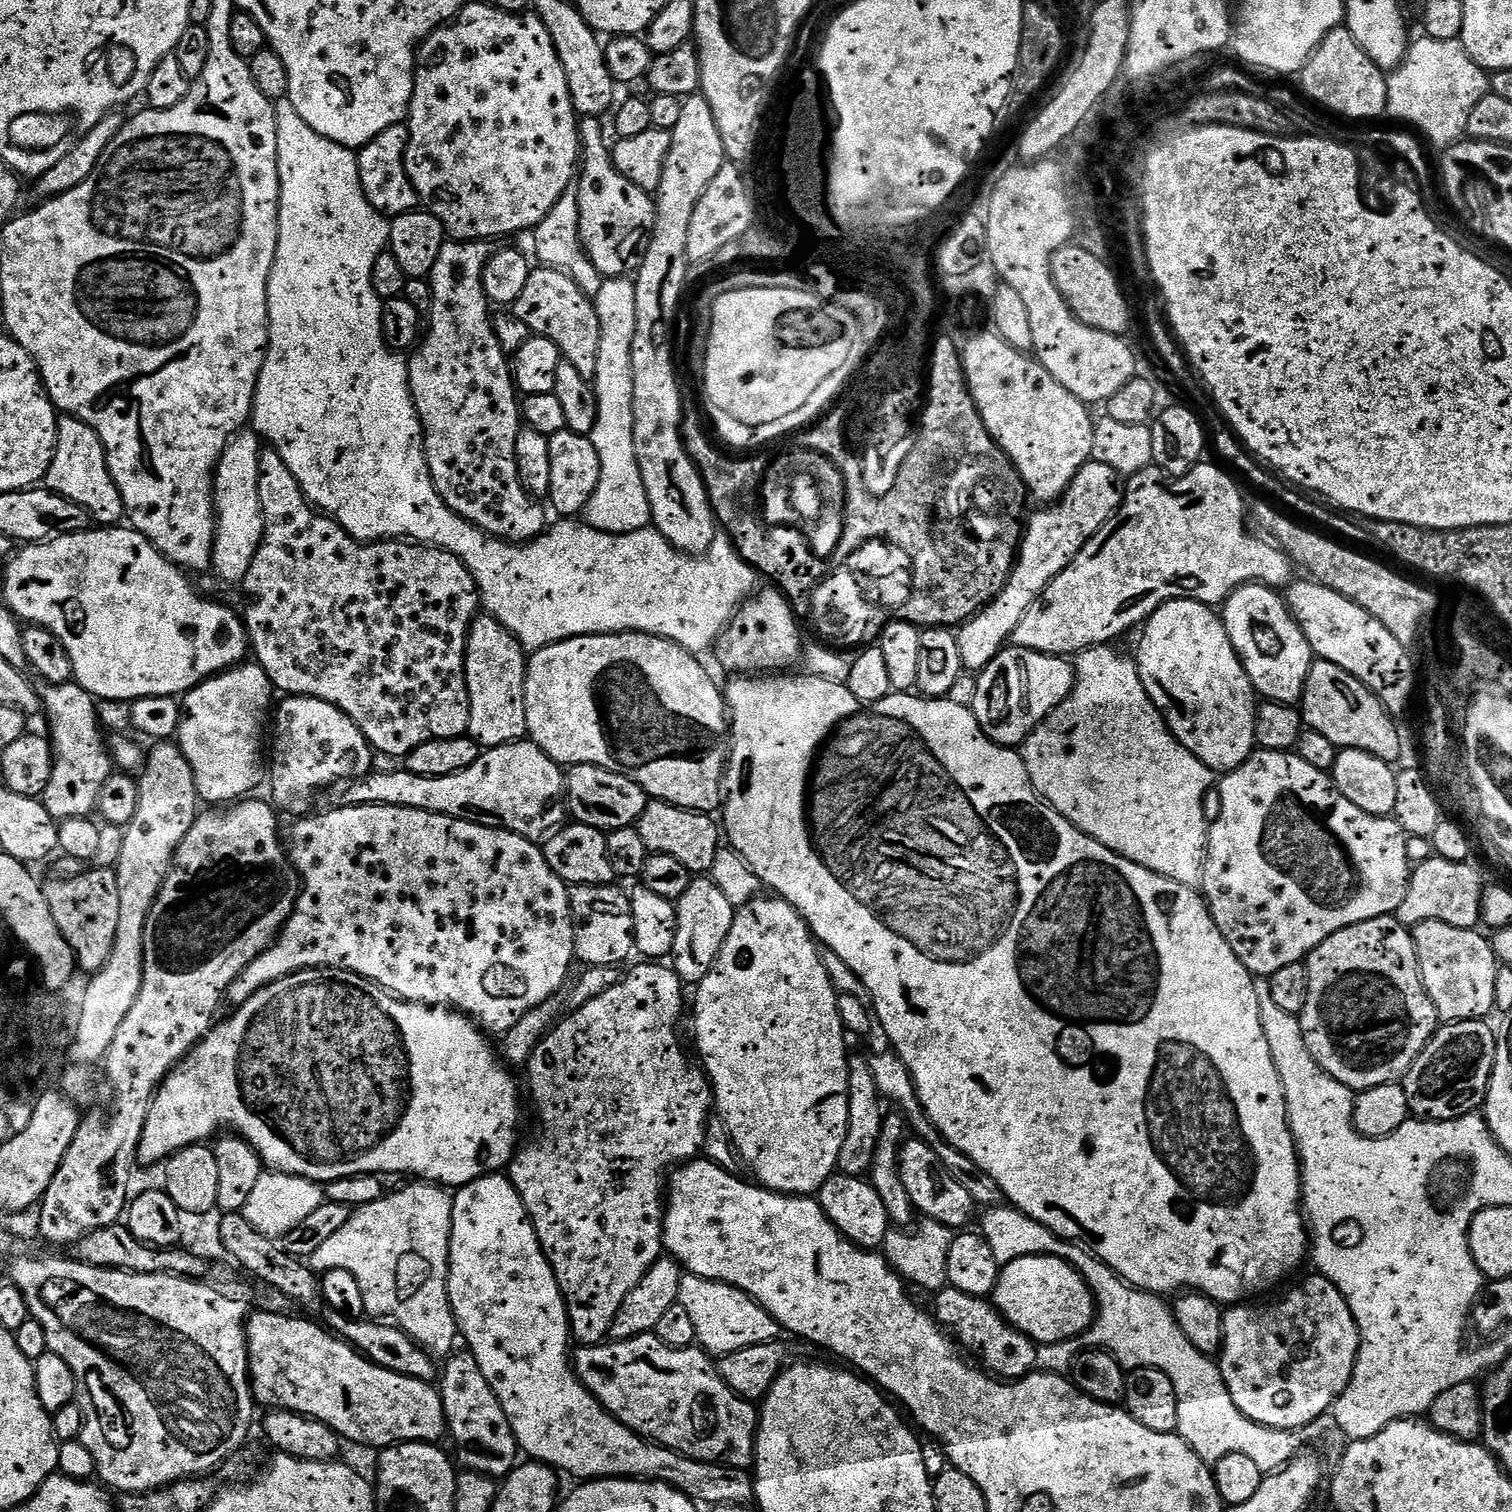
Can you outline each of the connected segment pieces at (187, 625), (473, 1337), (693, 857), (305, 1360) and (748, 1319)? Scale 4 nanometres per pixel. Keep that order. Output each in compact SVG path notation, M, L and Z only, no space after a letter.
M96 526L87 532L66 534L53 540L46 540L21 547L7 561L8 569L4 572L4 592L2 598L10 606L17 620L28 626L49 628L66 646L66 654L70 654L72 674L75 683L86 689L93 698L99 700L141 700L147 696L183 697L191 688L197 688L203 680L216 676L219 672L226 672L235 668L249 655L248 630L244 626L241 613L216 600L207 600L196 593L191 584L189 573L171 564L160 551L147 540L144 535L131 526Z
M489 1174L455 1189L452 1233L448 1239L448 1301L459 1335L463 1343L464 1340L468 1343L465 1344L467 1351L472 1353L478 1366L482 1366L482 1374L486 1374L486 1382L490 1382L498 1402L502 1402L502 1410L506 1410L506 1418L510 1418L519 1451L528 1455L525 1457L548 1464L561 1473L569 1472L580 1482L609 1478L647 1480L668 1484L701 1505L753 1503L754 1476L751 1471L692 1460L646 1440L622 1421L615 1420L597 1402L596 1396L586 1390L570 1363L570 1329L564 1296L526 1206L507 1175Z
M652 800L641 814L638 827L642 834L642 842L646 842L649 853L670 854L670 858L678 858L678 862L682 862L686 870L694 874L708 874L714 866L714 854L718 854L722 847L721 829L717 821L715 824L712 819L711 815L703 812L679 808L665 800Z
M253 1311L246 1321L246 1331L248 1333L248 1375L250 1377L252 1395L257 1405L265 1404L265 1409L268 1410L280 1409L308 1416L310 1419L317 1420L332 1428L345 1441L353 1440L356 1444L365 1444L368 1448L376 1448L375 1450L390 1448L394 1444L411 1444L413 1442L430 1444L440 1442L443 1436L445 1439L448 1432L448 1423L444 1413L444 1404L440 1400L439 1391L429 1381L415 1380L409 1376L392 1372L389 1368L383 1368L372 1363L367 1356L357 1352L347 1340L333 1334L327 1327L321 1326L319 1328L312 1320L299 1320L296 1316L283 1316L280 1312Z
M691 1274L681 1275L678 1303L682 1310L686 1310L686 1314L690 1314L690 1322L694 1322L696 1344L717 1357L742 1350L746 1346L771 1344L779 1337L776 1335L782 1332L779 1322L745 1292L717 1280Z

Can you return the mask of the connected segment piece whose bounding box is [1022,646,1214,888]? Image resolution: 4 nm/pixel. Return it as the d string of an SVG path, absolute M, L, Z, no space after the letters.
M1112 646L1088 648L1075 657L1076 685L1073 686L1072 693L1060 703L1059 708L1053 710L1029 734L1028 739L1022 745L1022 755L1028 777L1031 778L1032 785L1043 799L1047 800L1052 807L1057 808L1074 827L1081 828L1087 836L1093 836L1098 842L1102 842L1102 846L1114 850L1138 866L1146 866L1146 870L1154 870L1174 882L1185 884L1187 888L1196 888L1203 881L1204 857L1208 855L1210 820L1209 817L1204 817L1204 799L1207 798L1211 788L1213 791L1214 773L1194 754L1190 754L1190 750L1186 750L1186 746L1182 746L1176 740L1176 735L1169 730L1164 715L1154 706L1150 694L1146 694L1146 686L1142 686L1142 678L1136 669L1135 659L1131 655L1123 656L1122 653L1115 652L1114 649L1115 647Z

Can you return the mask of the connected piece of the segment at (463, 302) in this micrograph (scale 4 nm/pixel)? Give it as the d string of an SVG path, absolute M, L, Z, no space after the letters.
M449 239L442 246L442 250L438 253L438 262L434 262L434 270L430 277L432 297L434 298L434 306L430 317L432 329L429 332L427 329L426 335L419 341L418 347L411 353L408 360L408 385L412 391L412 401L416 407L416 413L420 416L420 424L424 428L424 457L428 463L434 486L440 497L444 499L446 507L454 510L466 522L478 526L487 536L497 536L500 540L506 540L510 544L526 544L530 540L535 540L538 536L545 535L546 523L544 524L543 510L536 505L539 503L529 496L528 491L524 489L518 474L516 439L522 427L522 404L518 399L516 386L512 383L509 357L506 355L504 347L498 342L496 331L492 328L493 313L488 312L490 301L482 286L482 270L486 270L486 262L491 258L493 251L493 245L487 240Z

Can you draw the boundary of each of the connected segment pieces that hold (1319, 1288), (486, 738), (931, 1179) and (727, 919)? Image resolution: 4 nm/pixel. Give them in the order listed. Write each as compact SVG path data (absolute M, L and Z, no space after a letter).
M1312 1274L1309 1280L1301 1282L1297 1288L1292 1288L1281 1300L1276 1300L1273 1304L1256 1304L1260 1302L1241 1302L1229 1307L1224 1313L1224 1344L1220 1347L1218 1357L1218 1367L1222 1378L1226 1382L1226 1390L1230 1390L1230 1398L1234 1398L1234 1406L1246 1414L1246 1418L1258 1422L1262 1426L1277 1428L1279 1431L1290 1431L1292 1429L1303 1429L1309 1424L1315 1424L1333 1407L1333 1404L1346 1390L1346 1386L1351 1382L1351 1374L1355 1368L1356 1356L1359 1354L1360 1331L1354 1322L1354 1314L1350 1314L1350 1306L1346 1298L1331 1284L1327 1278L1319 1274Z
M490 614L477 615L468 631L468 645L464 655L464 669L468 683L470 722L467 735L481 749L497 748L503 744L515 744L528 736L526 726L526 698L524 687L528 677L526 650Z
M919 1138L905 1139L900 1145L898 1154L898 1174L902 1178L902 1186L906 1186L906 1194L910 1194L910 1202L917 1213L925 1220L933 1220L942 1226L953 1230L967 1229L972 1220L974 1205L970 1194L966 1194L965 1188L958 1186L950 1174L938 1162L934 1150L924 1140Z
M694 878L686 894L675 901L675 905L676 937L670 953L670 964L685 985L696 986L702 978L706 978L706 974L710 974L722 950L722 942L726 942L726 934L730 934L737 909L733 908L722 890L714 886L711 878Z

